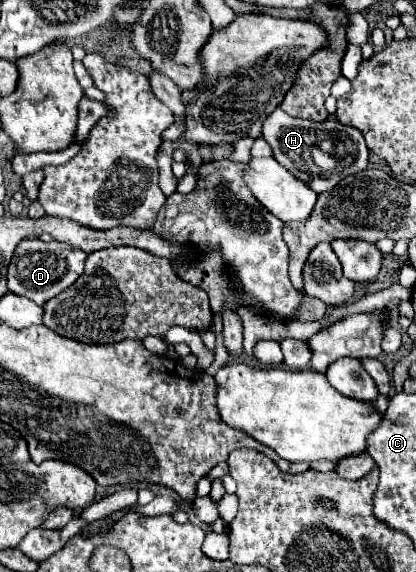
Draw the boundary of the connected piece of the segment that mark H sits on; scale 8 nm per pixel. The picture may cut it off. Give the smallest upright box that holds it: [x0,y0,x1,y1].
[263,108,367,194]

